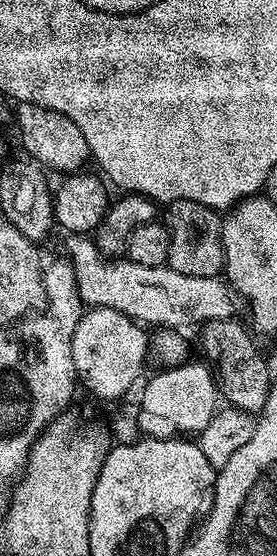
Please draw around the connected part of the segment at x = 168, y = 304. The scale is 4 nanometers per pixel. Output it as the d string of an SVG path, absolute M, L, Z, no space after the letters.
M70 236L65 240L67 241L67 255L65 254L65 257L68 259L71 268L76 272L78 291L87 307L112 308L124 316L133 318L139 324L145 324L147 327L154 326L153 328L165 328L175 332L185 331L185 326L198 328L203 322L231 317L230 298L232 299L232 294L227 283L221 277L184 276L184 272L176 272L171 266L167 265L144 268L144 264L136 264L122 256L107 258L101 254L98 245L90 236Z

